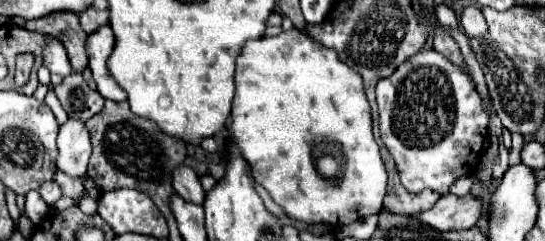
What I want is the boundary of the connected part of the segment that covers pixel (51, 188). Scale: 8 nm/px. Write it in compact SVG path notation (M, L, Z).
M45 181L43 185L41 185L41 189L39 189L39 193L41 193L41 197L43 199L47 199L47 203L49 205L53 205L57 199L61 199L63 197L63 191L59 189L59 183L57 181Z

